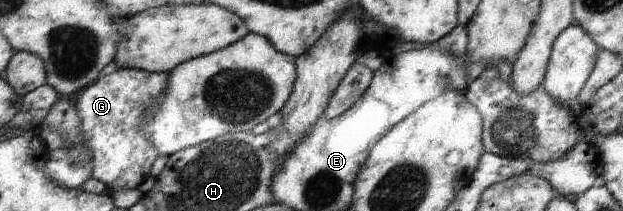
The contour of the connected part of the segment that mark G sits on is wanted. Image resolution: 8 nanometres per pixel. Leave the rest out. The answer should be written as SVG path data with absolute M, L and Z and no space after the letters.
M120 68L100 77L80 92L76 100L82 118L82 144L92 156L92 178L106 184L109 192L138 188L160 156L158 148L146 138L146 122L160 110L168 86L167 73L152 73L138 68Z

